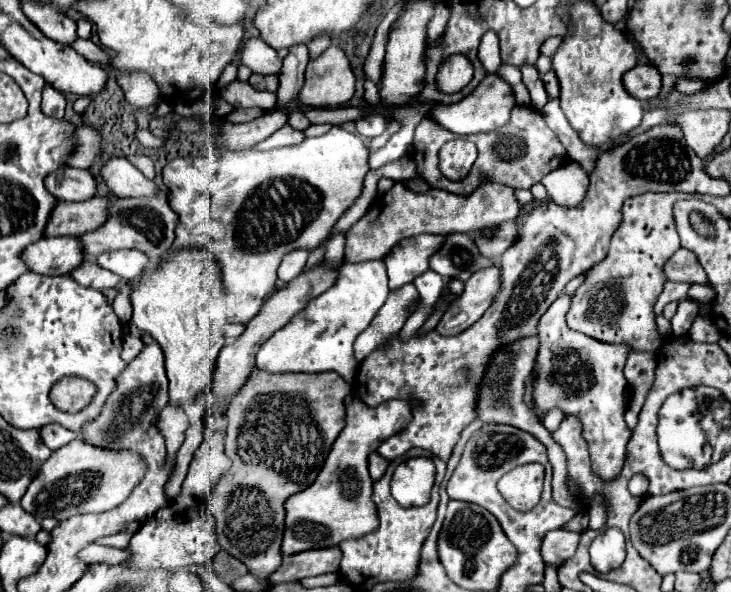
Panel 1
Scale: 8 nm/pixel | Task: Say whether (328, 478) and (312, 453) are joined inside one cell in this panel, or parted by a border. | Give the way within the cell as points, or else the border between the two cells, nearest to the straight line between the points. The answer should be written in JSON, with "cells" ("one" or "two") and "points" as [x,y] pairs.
{"cells":"two","points":[[285,512],[284,502],[290,496],[309,488],[316,481],[316,476],[320,473],[325,459],[332,449],[332,444],[344,429],[345,410]]}

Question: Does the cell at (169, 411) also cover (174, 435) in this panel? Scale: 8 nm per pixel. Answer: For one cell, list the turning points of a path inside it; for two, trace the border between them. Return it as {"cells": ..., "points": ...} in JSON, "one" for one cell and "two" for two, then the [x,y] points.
{"cells":"one","points":[[175,424]]}

